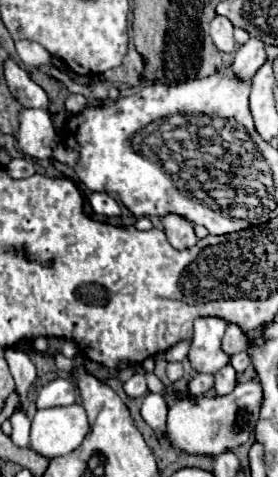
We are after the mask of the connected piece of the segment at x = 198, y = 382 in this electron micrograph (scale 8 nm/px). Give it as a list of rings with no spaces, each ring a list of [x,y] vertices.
[[[195,375],[191,381],[189,381],[189,385],[187,385],[187,395],[191,395],[191,397],[197,397],[197,395],[203,395],[203,393],[207,393],[209,389],[213,387],[213,375]]]

